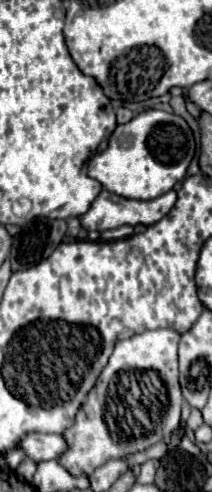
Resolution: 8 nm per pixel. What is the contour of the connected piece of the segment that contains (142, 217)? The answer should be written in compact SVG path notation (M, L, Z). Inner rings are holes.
M102 190L96 202L92 202L92 208L84 216L80 216L80 220L82 226L88 230L110 230L110 228L120 228L124 224L150 226L172 210L176 198L178 198L176 190L170 190L146 202L128 200L108 190Z

